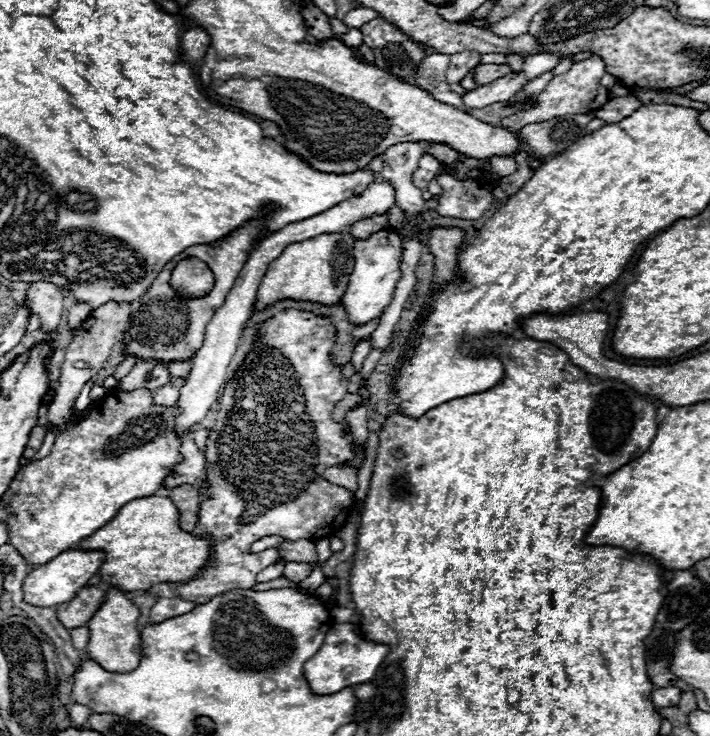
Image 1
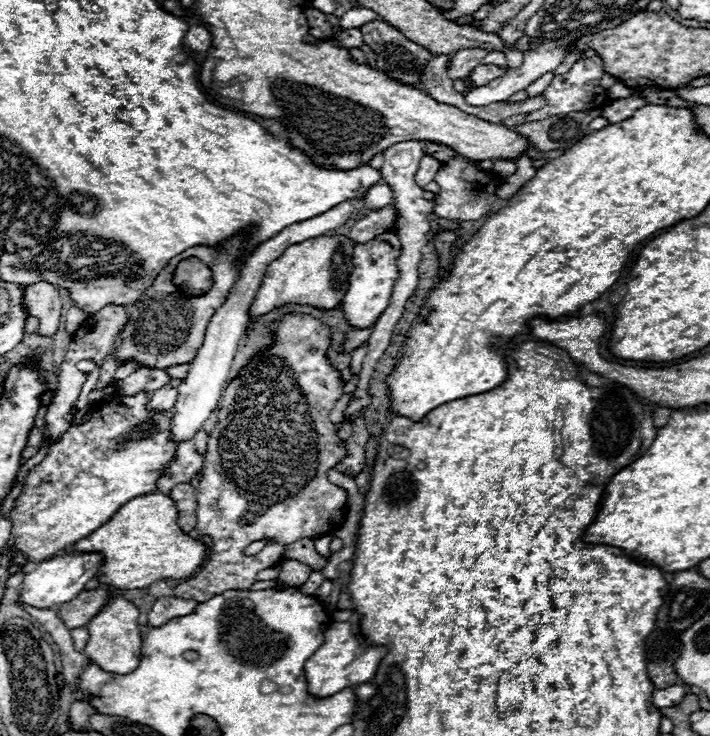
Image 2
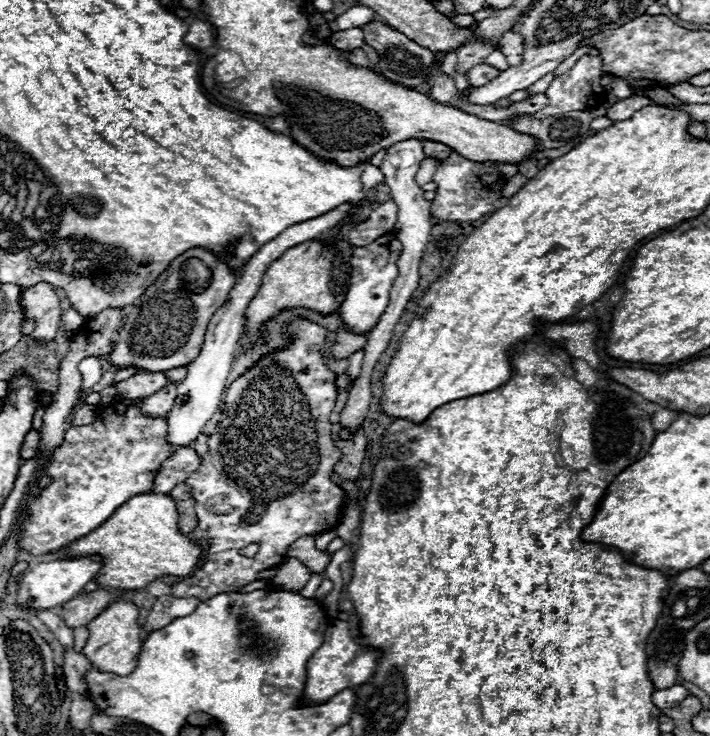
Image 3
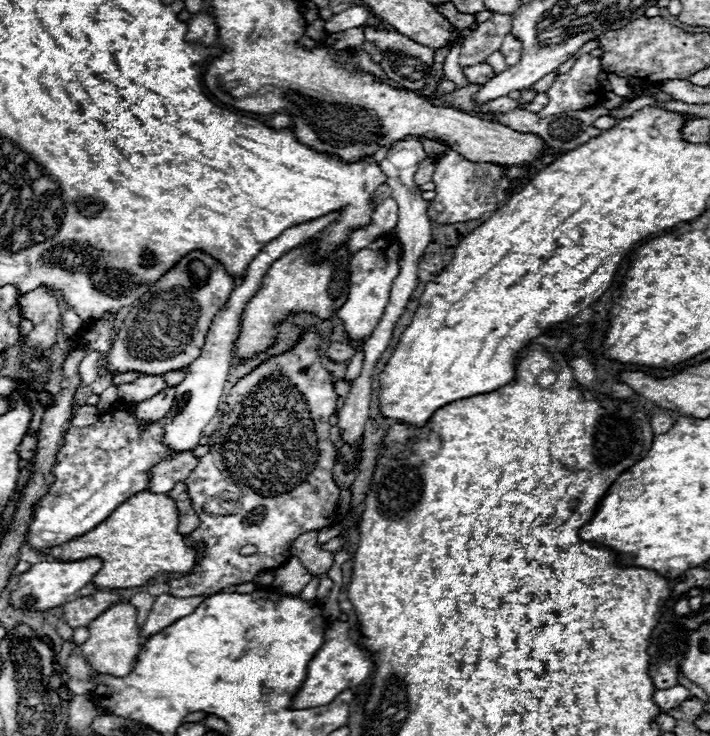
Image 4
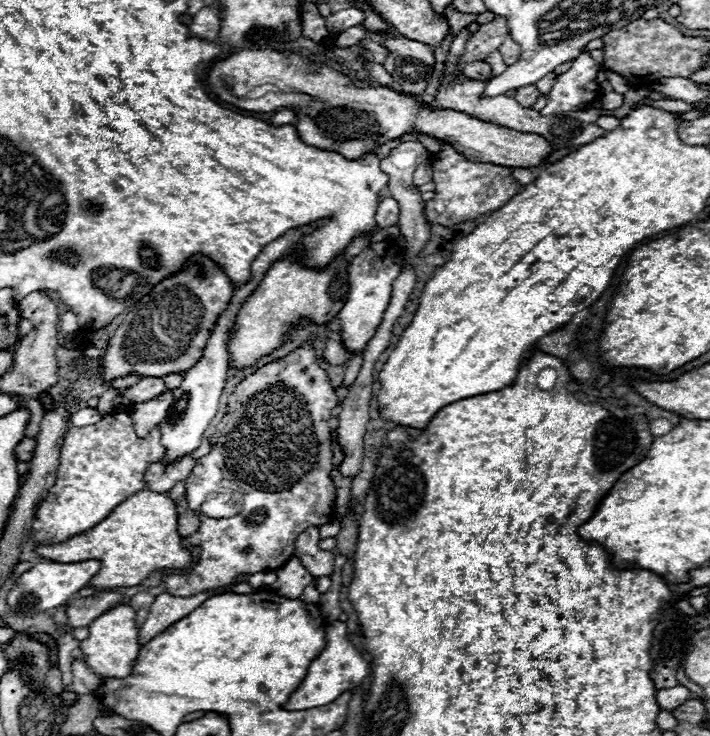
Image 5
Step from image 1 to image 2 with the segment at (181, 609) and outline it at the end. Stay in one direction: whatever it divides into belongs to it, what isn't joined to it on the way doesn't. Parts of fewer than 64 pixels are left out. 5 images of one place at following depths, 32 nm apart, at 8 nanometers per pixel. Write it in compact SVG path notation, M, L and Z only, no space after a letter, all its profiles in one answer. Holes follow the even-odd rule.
M158 598L156 604L152 606L150 614L148 614L148 626L160 626L176 616L184 616L194 612L194 608L198 606L196 600L184 600L184 598Z

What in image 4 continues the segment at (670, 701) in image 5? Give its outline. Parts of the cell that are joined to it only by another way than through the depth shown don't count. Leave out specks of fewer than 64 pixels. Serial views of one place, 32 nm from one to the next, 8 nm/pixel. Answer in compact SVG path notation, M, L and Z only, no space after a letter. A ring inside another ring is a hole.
M672 686L668 690L656 690L654 692L654 702L660 706L660 710L670 710L680 706L686 698L690 698L690 692L684 686Z

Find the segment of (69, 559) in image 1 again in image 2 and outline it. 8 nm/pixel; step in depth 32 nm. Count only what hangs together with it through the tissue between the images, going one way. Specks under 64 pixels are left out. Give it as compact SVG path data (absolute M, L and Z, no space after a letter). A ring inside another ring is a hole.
M70 552L70 554L62 554L62 556L56 556L48 562L42 562L42 564L36 564L32 572L28 572L24 576L24 582L22 582L22 602L24 604L30 604L30 606L36 606L36 608L54 608L54 606L60 606L64 602L70 602L72 598L76 598L76 594L80 590L84 590L86 582L90 578L94 578L102 566L102 554L100 552L86 552L86 554L80 554L80 552Z

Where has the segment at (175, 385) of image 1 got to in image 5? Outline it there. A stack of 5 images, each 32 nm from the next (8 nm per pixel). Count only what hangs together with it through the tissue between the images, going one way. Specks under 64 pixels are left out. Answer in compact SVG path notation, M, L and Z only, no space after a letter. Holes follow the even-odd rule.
M166 390L164 394L152 398L152 402L142 402L142 404L134 404L132 408L132 420L136 426L136 432L140 436L148 434L150 428L154 428L156 424L160 424L160 420L168 414L170 406L172 406L172 390Z

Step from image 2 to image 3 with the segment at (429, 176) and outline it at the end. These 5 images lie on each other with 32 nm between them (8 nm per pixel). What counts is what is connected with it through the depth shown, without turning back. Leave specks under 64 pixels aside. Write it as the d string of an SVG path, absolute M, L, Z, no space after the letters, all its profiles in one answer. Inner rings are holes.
M424 158L424 160L420 162L418 172L416 172L416 182L418 182L420 186L432 182L432 176L434 176L436 168L438 168L438 162L432 162L432 158Z

